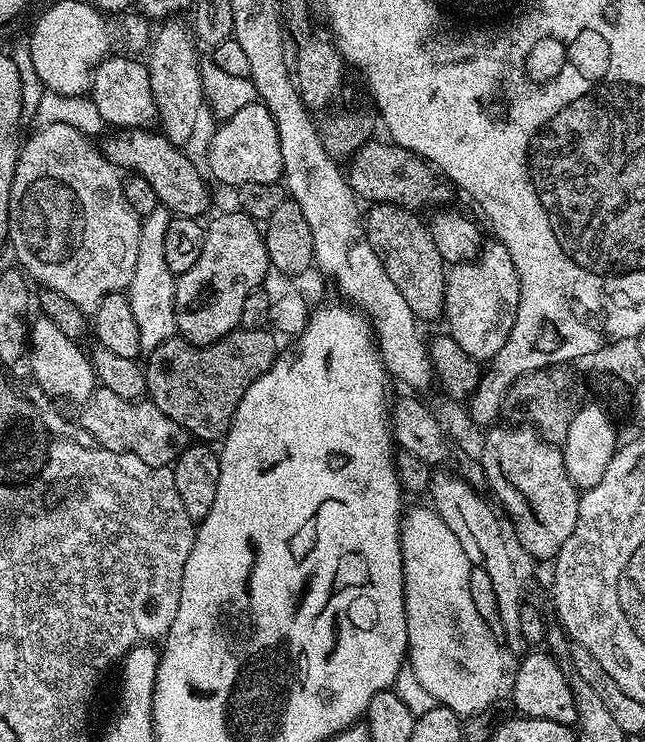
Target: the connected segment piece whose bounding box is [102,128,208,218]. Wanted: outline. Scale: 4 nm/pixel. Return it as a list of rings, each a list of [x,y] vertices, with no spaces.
[[[134,128],[120,130],[102,144],[104,157],[128,174],[141,176],[150,182],[159,203],[169,213],[177,216],[203,217],[208,208],[208,188],[204,185],[205,173],[196,169],[196,164],[187,156],[183,147],[176,147],[156,130]]]

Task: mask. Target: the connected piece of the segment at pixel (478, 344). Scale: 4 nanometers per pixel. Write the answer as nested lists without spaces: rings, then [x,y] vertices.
[[[492,238],[482,248],[482,254],[464,264],[454,264],[447,269],[444,281],[443,323],[448,323],[447,335],[462,346],[471,360],[487,362],[510,338],[510,330],[518,314],[520,279],[514,262],[500,241]]]

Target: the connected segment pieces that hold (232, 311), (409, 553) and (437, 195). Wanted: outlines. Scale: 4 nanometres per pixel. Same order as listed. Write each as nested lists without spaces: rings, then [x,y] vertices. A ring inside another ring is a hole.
[[[233,210],[216,216],[212,221],[207,221],[202,242],[202,254],[198,254],[198,262],[190,266],[181,276],[175,277],[176,289],[174,290],[174,318],[176,331],[183,339],[191,344],[205,345],[218,342],[223,336],[235,332],[242,314],[242,305],[251,292],[257,291],[264,280],[264,275],[270,272],[266,242],[261,225],[247,216],[245,212]]]
[[[431,507],[412,508],[403,513],[400,522],[400,545],[402,546],[402,574],[404,575],[404,605],[406,606],[406,634],[408,635],[408,655],[407,663],[418,674],[418,682],[422,682],[429,694],[434,694],[437,705],[454,710],[457,716],[467,718],[475,712],[484,712],[500,696],[500,687],[505,687],[506,672],[504,676],[504,656],[500,653],[502,649],[501,641],[490,630],[490,626],[482,620],[482,614],[478,614],[477,607],[474,606],[474,597],[470,594],[470,574],[472,573],[472,563],[470,558],[466,558],[466,550],[462,550],[462,545],[458,543],[458,538],[450,531],[450,526],[442,522],[442,518]]]
[[[372,138],[357,150],[348,162],[346,175],[351,187],[359,199],[375,204],[388,202],[408,210],[419,211],[426,206],[444,206],[454,193],[449,181],[446,181],[427,161],[421,159],[417,154],[411,153],[408,148],[391,143],[380,142],[378,138]]]

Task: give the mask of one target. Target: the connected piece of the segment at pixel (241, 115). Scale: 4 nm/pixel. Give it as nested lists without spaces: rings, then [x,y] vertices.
[[[261,102],[251,104],[250,106],[242,106],[242,110],[238,110],[238,114],[231,116],[229,120],[223,121],[219,125],[220,129],[212,136],[212,141],[208,144],[208,168],[207,171],[210,173],[212,171],[212,176],[216,180],[221,180],[224,184],[232,184],[231,186],[239,186],[245,184],[246,182],[270,182],[271,184],[277,183],[283,177],[283,162],[282,162],[282,151],[279,145],[279,134],[278,126],[276,125],[275,119],[271,116],[270,110],[267,109],[266,105]]]

